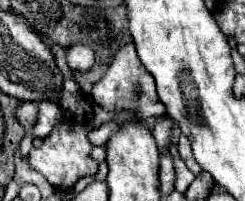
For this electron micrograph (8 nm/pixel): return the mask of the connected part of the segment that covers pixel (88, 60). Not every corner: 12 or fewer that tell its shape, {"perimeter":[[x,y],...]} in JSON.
{"perimeter":[[89,46],[67,48],[67,64],[73,72],[87,72],[95,64]]}

